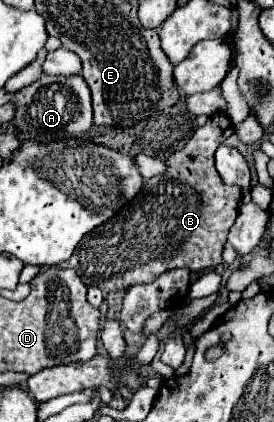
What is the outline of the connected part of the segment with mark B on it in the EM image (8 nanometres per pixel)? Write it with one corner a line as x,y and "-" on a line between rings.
213,114
205,126
197,128
187,146
167,160
167,172
147,180
145,190
133,202
129,202
129,206
123,206
115,218
105,222
105,226
89,232
79,242
73,258
69,258
69,262
63,262
59,268
73,268
85,282
85,286
97,286
103,292
119,292
137,284
153,282
157,276
173,268
187,268
193,274
199,274
223,264
223,242
227,240
229,228
239,214
241,188
227,186
221,180
213,164
213,154
231,134
233,124
229,122
229,118
225,114

